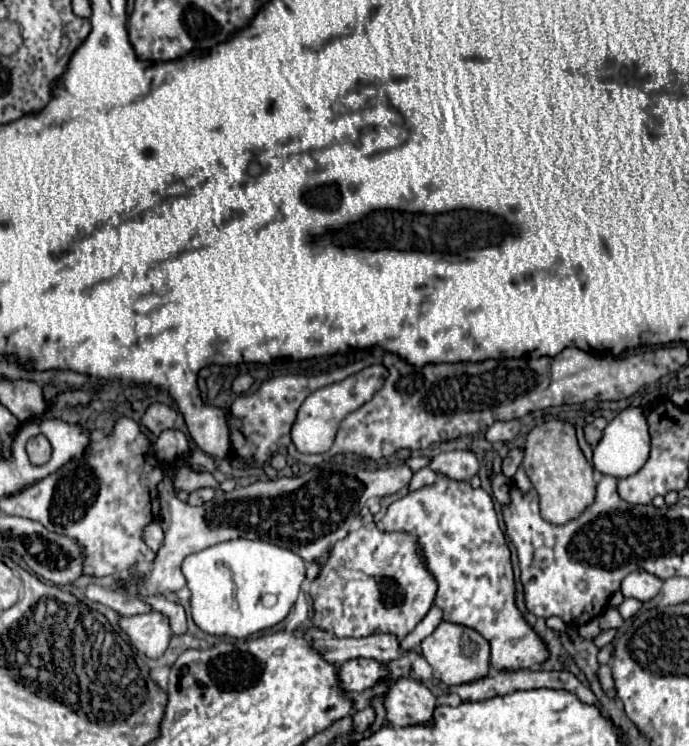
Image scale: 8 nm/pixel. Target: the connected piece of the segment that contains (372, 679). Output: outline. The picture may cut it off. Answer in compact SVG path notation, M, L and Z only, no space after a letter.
M355 658L339 666L341 670L341 684L347 692L363 692L377 682L389 678L389 670L385 664L367 658Z

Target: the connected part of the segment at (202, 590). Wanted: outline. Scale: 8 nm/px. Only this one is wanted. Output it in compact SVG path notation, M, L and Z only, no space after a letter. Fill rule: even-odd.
M235 538L183 560L191 590L193 622L207 634L247 638L279 624L295 604L305 580L305 562L295 552L249 538Z

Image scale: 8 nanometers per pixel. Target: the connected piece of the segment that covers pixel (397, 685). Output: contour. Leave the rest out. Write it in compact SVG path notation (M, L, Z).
M401 678L389 684L385 694L387 718L393 726L433 724L437 696L417 680Z

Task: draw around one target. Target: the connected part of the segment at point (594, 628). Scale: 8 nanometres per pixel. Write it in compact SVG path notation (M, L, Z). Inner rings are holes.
M591 620L591 622L587 622L587 624L583 624L583 626L577 628L577 636L593 640L593 638L599 634L599 630L601 630L601 628L599 628L599 622L597 622L597 620Z

